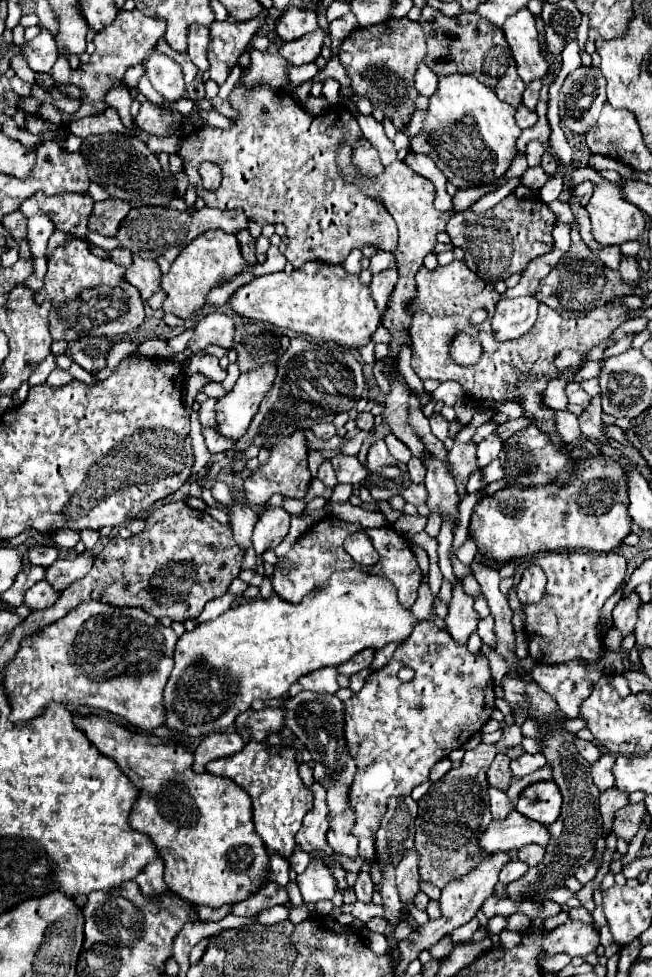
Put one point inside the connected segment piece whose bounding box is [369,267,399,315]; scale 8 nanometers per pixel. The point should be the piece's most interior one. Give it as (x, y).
(382, 285)

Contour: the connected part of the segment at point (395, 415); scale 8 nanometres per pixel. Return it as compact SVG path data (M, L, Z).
M395 381L391 385L391 393L385 399L385 423L391 427L391 431L413 451L415 457L421 457L421 451L425 451L425 445L417 437L417 433L407 425L407 409L409 409L409 391L401 381Z

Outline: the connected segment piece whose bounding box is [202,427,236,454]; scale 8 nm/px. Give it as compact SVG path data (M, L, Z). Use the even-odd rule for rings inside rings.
M202 427L202 432L207 440L206 445L211 454L227 452L231 449L234 450L236 443L234 439L232 439L232 441L230 439L225 439L210 427Z

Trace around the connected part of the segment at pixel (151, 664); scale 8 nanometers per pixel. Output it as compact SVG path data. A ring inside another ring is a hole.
M101 601L79 603L57 623L51 623L41 631L25 637L15 659L7 663L1 685L7 691L11 703L11 723L27 723L39 717L49 703L57 701L63 705L109 711L143 731L161 727L165 721L163 689L173 669L175 643L175 631L159 623L141 607L113 607Z

